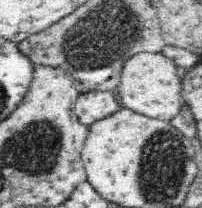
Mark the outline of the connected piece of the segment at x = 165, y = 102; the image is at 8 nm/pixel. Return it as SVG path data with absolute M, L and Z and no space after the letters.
M142 52L126 60L117 89L125 108L168 122L182 107L184 99L182 87L179 66L176 62L166 57L163 52Z

